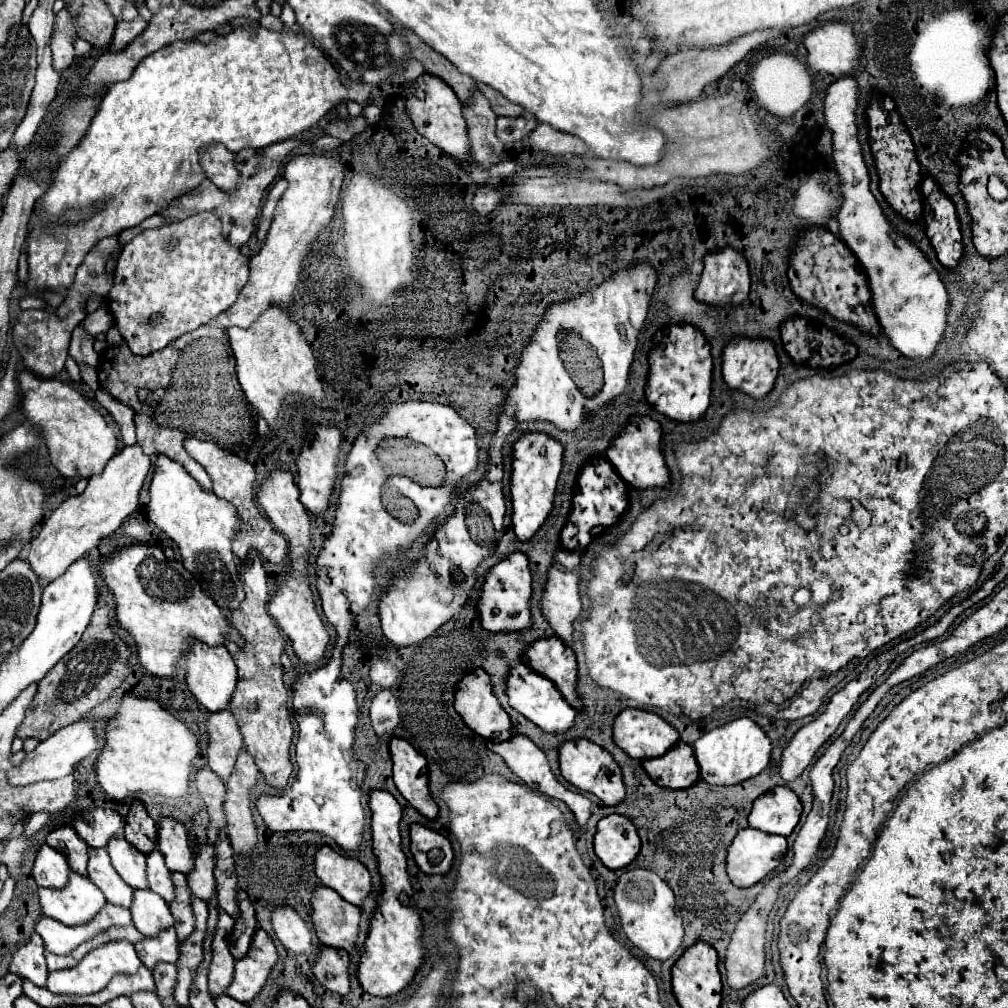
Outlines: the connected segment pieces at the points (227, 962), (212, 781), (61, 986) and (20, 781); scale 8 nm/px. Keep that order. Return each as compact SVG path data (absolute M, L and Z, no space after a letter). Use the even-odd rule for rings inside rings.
M221 909L219 925L217 925L215 939L213 939L213 961L209 967L209 989L213 997L225 995L235 975L235 959L227 947L227 935L231 933L231 923L235 921Z
M203 767L197 771L197 789L207 805L207 813L211 819L207 837L209 837L209 843L215 845L219 831L223 831L223 833L227 831L227 817L223 815L223 799L227 795L225 783L209 767Z
M117 941L117 943L107 943L99 947L97 951L91 951L77 967L67 969L67 971L53 971L49 973L47 989L57 995L93 995L99 993L101 989L107 987L107 983L113 979L113 975L135 975L139 971L141 961L135 953L135 947L129 941Z
M91 717L91 719L81 719L81 721L75 721L75 723L59 729L47 741L41 741L35 751L27 753L27 759L21 765L13 767L7 773L9 783L11 785L29 785L29 783L35 783L35 781L59 779L59 777L65 777L65 775L73 773L75 767L85 757L89 757L91 753L95 753L101 747L99 729L105 729L105 725L107 725L107 717Z

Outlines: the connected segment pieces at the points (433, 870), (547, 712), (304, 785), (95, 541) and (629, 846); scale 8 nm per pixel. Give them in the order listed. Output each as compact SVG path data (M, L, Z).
M411 825L411 853L427 875L447 875L453 867L453 849L447 837L423 825Z
M515 663L511 667L511 675L507 679L507 695L509 705L515 707L515 711L523 713L529 721L533 721L547 733L567 733L575 723L577 711L569 703L565 703L563 695L559 695L557 687L547 677L537 675L525 663Z
M317 669L313 673L301 675L293 683L293 709L299 721L297 739L297 781L283 795L271 797L263 795L257 801L257 809L271 831L317 831L331 837L343 851L357 851L363 841L365 811L361 805L363 781L367 777L367 765L353 751L355 729L359 723L357 689L351 681L341 677L339 669Z
M139 445L123 447L119 455L115 455L107 463L101 475L89 479L89 485L81 495L65 499L45 521L41 533L31 541L27 559L37 577L45 581L59 579L59 575L63 575L67 567L75 563L75 559L83 557L89 549L97 547L105 537L113 535L123 523L123 519L139 507L139 491L145 483L149 469L151 457L145 455Z
M609 815L597 823L595 853L611 871L625 869L641 849L641 841L631 819Z

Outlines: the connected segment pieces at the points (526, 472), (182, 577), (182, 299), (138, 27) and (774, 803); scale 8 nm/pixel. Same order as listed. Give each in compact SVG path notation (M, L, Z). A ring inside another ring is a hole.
M529 433L515 443L511 497L513 497L513 529L519 541L533 539L533 535L551 515L561 469L563 469L563 447L557 441L549 439L547 435Z
M133 545L121 549L101 563L101 575L117 601L117 623L135 637L141 665L149 673L173 677L195 641L211 647L233 641L237 647L245 647L245 639L231 627L215 601L201 591L183 563L169 561L159 547Z
M195 213L179 223L165 225L159 229L147 229L133 237L123 249L117 259L113 287L107 295L107 309L113 317L115 327L127 341L129 349L135 355L149 355L153 351L163 349L169 341L195 331L197 327L209 323L219 313L229 309L243 285L249 277L249 257L241 255L239 249L231 247L227 239L223 239L223 229L217 215L211 213ZM153 313L161 313L163 319L153 327L147 329L147 321Z
M137 15L131 21L119 21L115 35L113 35L111 51L119 51L119 49L127 47L127 43L131 43L141 31L145 31L145 27L147 27L147 21L141 15Z
M773 787L753 803L749 825L765 833L787 837L799 823L801 813L803 805L789 787Z

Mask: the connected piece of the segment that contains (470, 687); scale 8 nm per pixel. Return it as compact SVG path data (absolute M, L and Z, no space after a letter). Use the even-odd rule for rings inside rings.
M483 669L467 675L459 683L459 693L465 693L465 701L455 701L455 709L475 733L485 739L493 733L503 733L507 739L513 737L511 719L495 699L493 683Z

